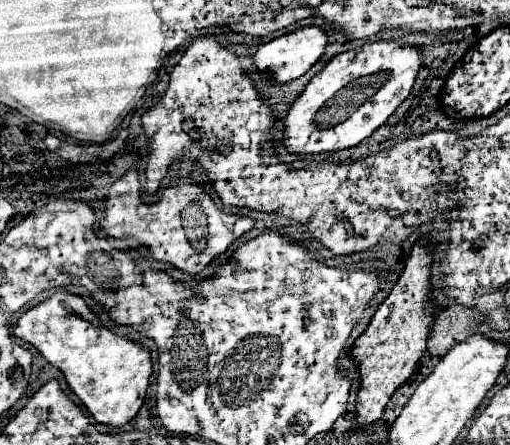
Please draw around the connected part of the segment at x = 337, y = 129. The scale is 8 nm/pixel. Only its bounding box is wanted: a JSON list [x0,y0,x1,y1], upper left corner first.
[282,42,422,156]

